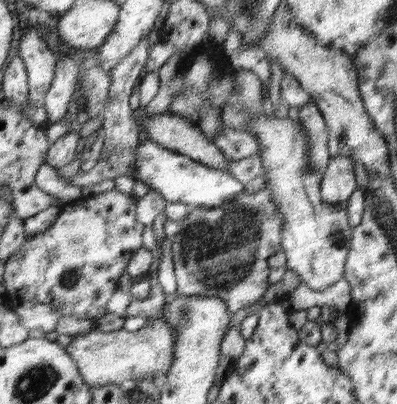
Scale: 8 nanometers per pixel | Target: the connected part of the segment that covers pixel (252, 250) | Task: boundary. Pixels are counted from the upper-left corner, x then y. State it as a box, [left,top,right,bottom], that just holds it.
[172,188,284,314]

